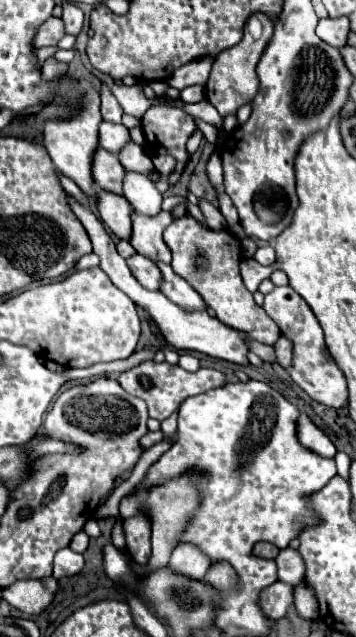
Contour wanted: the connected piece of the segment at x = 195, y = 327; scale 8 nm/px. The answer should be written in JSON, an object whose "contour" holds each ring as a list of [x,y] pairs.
{"contour":[[[70,197],[70,207],[72,211],[76,213],[76,217],[82,221],[84,229],[88,231],[90,235],[90,241],[94,245],[94,253],[100,257],[100,269],[112,279],[112,283],[122,289],[136,305],[140,305],[148,317],[158,325],[160,333],[164,335],[164,339],[168,341],[168,345],[180,349],[180,351],[200,351],[200,353],[206,353],[210,357],[216,357],[216,359],[224,359],[224,361],[230,361],[230,363],[238,363],[238,365],[250,365],[248,361],[248,337],[242,333],[242,331],[236,331],[234,327],[228,327],[224,323],[220,323],[216,317],[210,317],[206,311],[194,311],[194,313],[188,313],[184,309],[180,309],[178,305],[174,305],[172,301],[168,301],[160,291],[148,291],[144,289],[134,277],[132,273],[128,271],[128,265],[126,261],[118,255],[116,251],[116,245],[114,241],[110,239],[110,235],[106,233],[102,221],[84,205],[80,205],[78,201],[74,201]]]}

